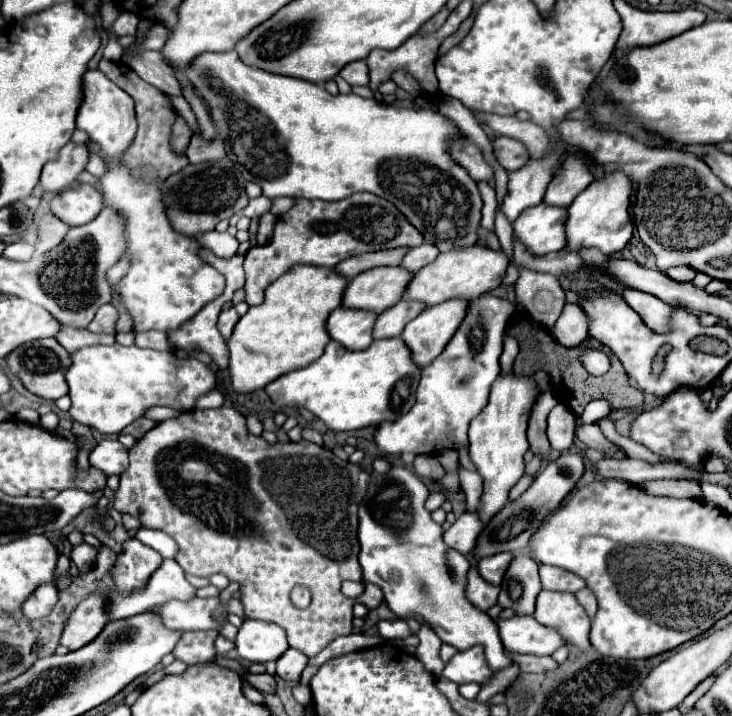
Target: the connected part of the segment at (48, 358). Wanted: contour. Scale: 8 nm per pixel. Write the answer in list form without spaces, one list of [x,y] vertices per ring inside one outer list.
[[[40,338],[40,340],[32,340],[20,348],[16,348],[8,358],[8,368],[12,374],[16,374],[24,386],[44,398],[44,400],[58,400],[60,396],[68,394],[68,384],[66,384],[66,370],[72,364],[68,350],[64,350],[60,346],[60,342],[56,338]]]

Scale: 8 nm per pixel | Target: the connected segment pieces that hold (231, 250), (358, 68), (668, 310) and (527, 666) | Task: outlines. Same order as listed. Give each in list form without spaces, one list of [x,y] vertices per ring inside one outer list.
[[[212,230],[212,232],[198,234],[196,238],[204,248],[210,248],[216,256],[222,256],[222,258],[230,258],[238,250],[238,240],[234,236],[230,236],[228,232]]]
[[[364,60],[350,62],[340,70],[340,76],[350,84],[350,86],[366,86],[368,84],[368,66]]]
[[[626,290],[626,292],[622,292],[622,296],[630,304],[630,308],[634,308],[640,314],[642,322],[648,328],[652,328],[658,334],[670,330],[670,318],[674,312],[672,306],[668,306],[660,298],[656,298],[652,294],[644,294],[640,290]]]
[[[508,652],[508,658],[512,660],[512,664],[516,664],[520,668],[520,672],[544,672],[544,670],[552,670],[558,666],[552,656]]]

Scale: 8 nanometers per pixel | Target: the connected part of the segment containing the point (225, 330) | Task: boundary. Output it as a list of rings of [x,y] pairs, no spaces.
[[[228,308],[228,310],[224,310],[220,314],[220,318],[218,318],[218,330],[220,330],[220,334],[226,340],[230,338],[230,334],[232,334],[232,330],[234,330],[234,326],[236,326],[238,320],[240,320],[240,316],[238,316],[238,312],[234,308]]]

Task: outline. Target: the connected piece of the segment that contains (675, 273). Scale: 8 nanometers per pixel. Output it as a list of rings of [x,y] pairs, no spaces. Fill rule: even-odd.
[[[679,266],[668,269],[666,274],[678,282],[689,282],[696,276],[697,271],[688,266]]]

